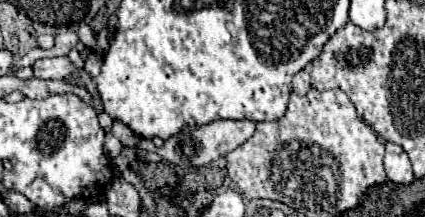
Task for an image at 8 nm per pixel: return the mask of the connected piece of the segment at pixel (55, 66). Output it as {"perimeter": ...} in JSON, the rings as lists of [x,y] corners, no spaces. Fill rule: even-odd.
{"perimeter":[[[66,56],[38,60],[32,68],[34,68],[34,76],[42,80],[62,80],[62,78],[68,78],[76,70],[76,66]]]}

